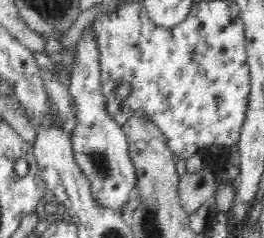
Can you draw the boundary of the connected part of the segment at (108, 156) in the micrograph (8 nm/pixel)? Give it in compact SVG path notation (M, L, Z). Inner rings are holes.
M89 26L83 30L75 51L75 64L68 91L76 102L76 125L71 134L72 151L75 162L83 175L91 183L91 193L95 201L103 207L122 212L122 206L129 198L129 192L136 185L136 170L129 156L127 136L107 112L106 98L102 93L99 45L96 35Z

